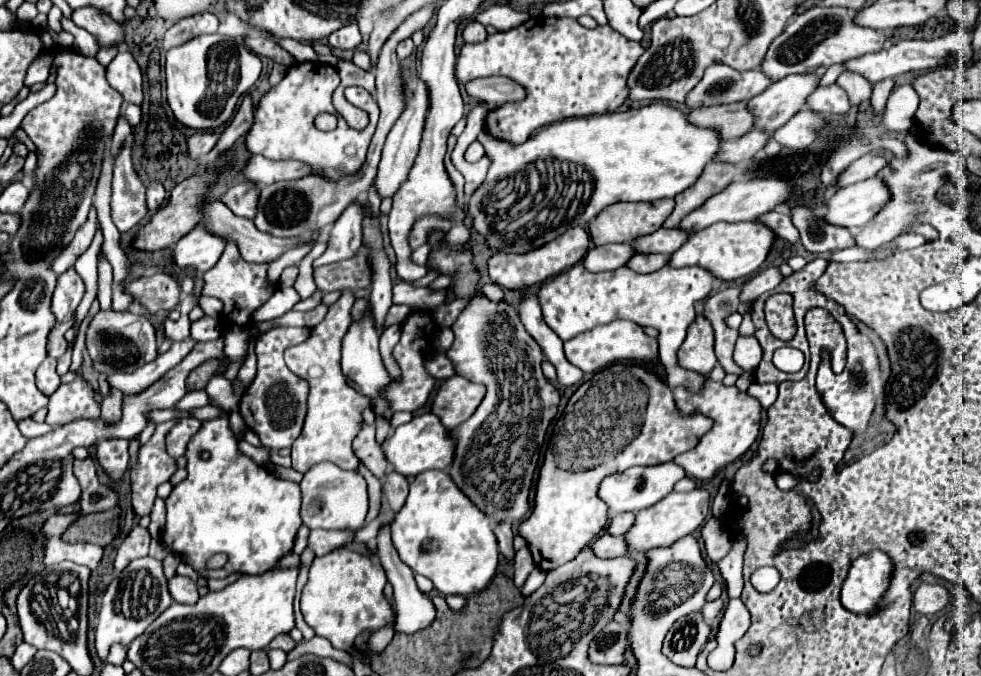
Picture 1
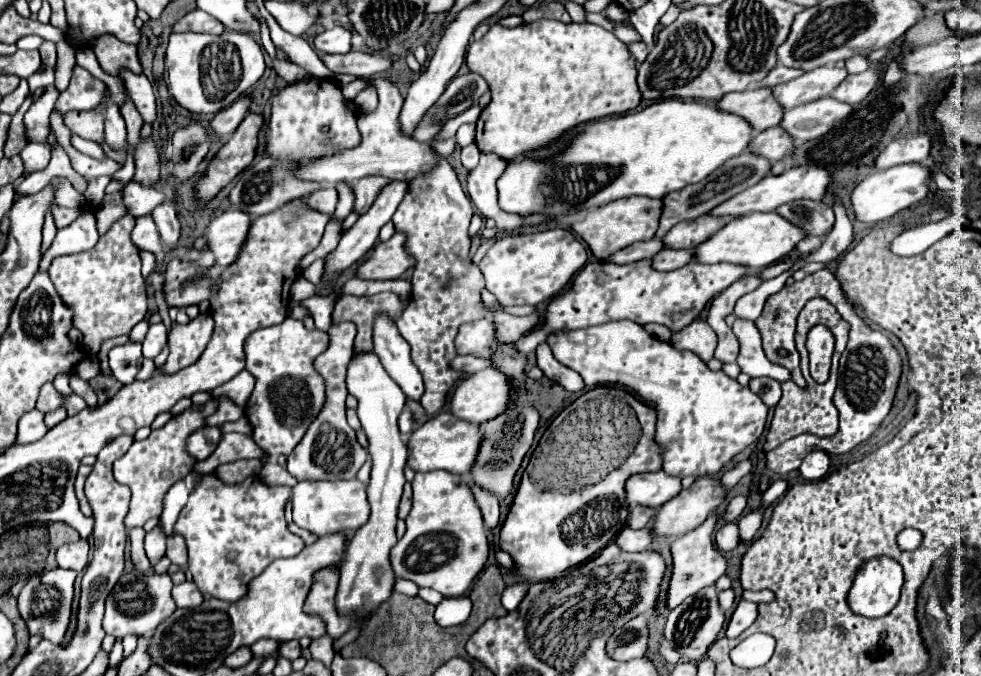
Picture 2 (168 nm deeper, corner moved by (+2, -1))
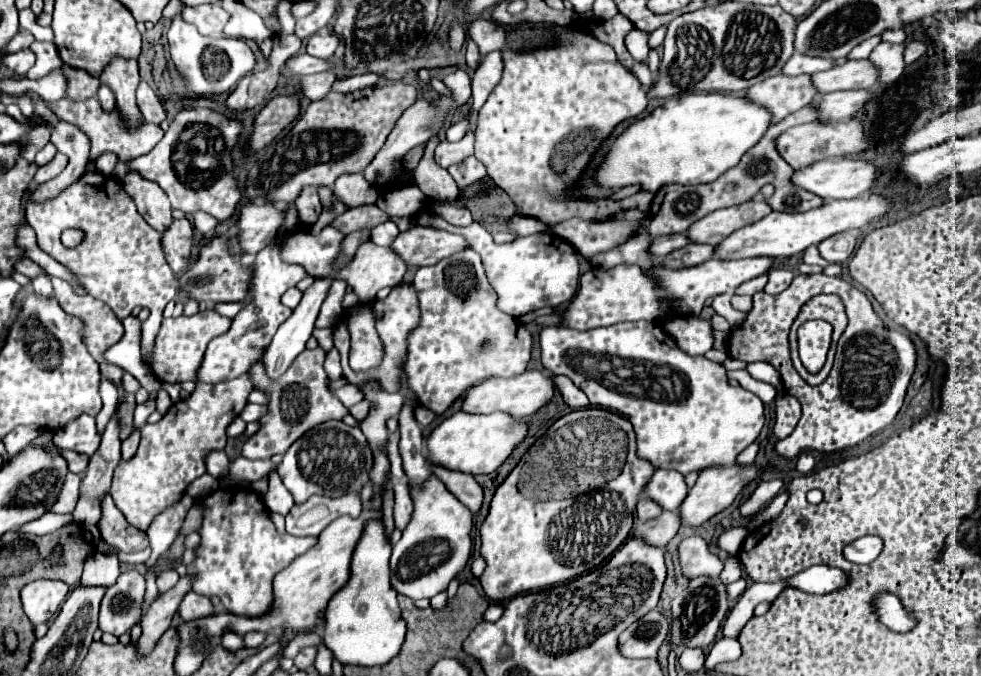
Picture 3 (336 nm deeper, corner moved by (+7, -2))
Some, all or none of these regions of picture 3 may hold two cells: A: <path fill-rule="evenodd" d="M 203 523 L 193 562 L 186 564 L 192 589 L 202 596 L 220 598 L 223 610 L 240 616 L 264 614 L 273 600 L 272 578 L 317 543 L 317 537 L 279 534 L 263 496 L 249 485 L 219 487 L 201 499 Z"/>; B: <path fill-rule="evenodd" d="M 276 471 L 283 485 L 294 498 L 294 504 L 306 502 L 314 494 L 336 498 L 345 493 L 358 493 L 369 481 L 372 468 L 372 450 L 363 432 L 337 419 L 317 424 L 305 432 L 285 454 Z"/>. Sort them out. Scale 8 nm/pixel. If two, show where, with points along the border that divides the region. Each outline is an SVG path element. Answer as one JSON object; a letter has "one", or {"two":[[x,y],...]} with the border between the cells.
{"A":"one","B":"one"}

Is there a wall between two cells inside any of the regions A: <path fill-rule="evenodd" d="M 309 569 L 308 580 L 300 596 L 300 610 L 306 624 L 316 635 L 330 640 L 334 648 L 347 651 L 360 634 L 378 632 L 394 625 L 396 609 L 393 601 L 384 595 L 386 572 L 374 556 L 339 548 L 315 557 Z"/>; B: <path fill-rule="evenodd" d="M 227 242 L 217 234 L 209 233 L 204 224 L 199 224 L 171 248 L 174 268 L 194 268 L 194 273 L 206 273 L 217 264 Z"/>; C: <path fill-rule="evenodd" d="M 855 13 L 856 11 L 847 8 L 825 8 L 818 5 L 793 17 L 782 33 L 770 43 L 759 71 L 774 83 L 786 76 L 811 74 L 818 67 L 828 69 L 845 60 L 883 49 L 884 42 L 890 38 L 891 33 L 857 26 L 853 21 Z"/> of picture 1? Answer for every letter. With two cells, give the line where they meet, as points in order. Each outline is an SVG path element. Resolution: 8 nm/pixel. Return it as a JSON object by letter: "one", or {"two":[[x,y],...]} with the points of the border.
{"A":"one","B":"one","C":"one"}

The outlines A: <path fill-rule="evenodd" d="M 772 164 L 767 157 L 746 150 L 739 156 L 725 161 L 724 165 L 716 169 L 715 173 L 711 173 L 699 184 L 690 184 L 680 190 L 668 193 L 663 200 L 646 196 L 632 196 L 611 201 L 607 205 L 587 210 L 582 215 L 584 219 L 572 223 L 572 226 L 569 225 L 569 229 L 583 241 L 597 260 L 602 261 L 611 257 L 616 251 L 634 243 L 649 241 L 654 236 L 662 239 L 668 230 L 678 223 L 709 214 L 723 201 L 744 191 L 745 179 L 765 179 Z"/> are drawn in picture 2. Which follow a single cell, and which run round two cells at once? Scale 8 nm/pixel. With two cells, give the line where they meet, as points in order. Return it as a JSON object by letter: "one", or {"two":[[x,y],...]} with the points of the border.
{"A":{"two":[[662,200],[661,213],[655,235]]}}

